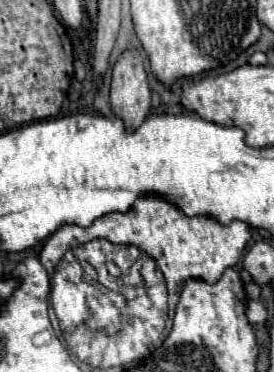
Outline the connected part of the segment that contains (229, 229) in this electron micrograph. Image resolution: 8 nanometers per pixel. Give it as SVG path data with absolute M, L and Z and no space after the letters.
M147 195L147 197L143 197L143 199L137 199L137 203L133 205L133 209L127 211L125 215L123 215L123 213L107 213L107 215L95 219L89 227L65 225L65 227L57 229L57 231L47 239L47 243L43 245L43 249L41 249L41 253L39 253L39 261L41 261L41 265L47 269L47 273L53 275L55 265L61 261L61 257L65 255L67 249L77 247L77 245L87 243L87 241L93 241L93 239L99 239L99 237L107 239L107 241L113 243L113 245L117 245L117 243L135 245L135 247L139 247L141 251L145 251L147 255L151 255L151 257L157 261L157 265L159 265L159 269L163 271L165 281L167 281L169 307L171 307L169 323L167 323L167 329L163 331L163 339L165 339L165 335L167 335L169 329L171 329L169 325L171 325L171 321L173 321L173 309L175 309L175 305L177 305L177 301L179 301L179 291L183 289L183 283L185 283L187 279L191 279L191 277L193 277L193 279L203 279L203 281L207 281L207 283L215 283L215 281L221 277L221 271L225 271L227 267L233 267L233 265L237 263L237 259L241 257L241 253L243 253L243 249L245 249L245 245L247 245L247 241L249 241L251 235L249 235L249 227L247 227L243 221L231 221L229 225L219 225L219 223L215 223L215 221L211 221L211 219L207 219L207 217L185 217L175 205L167 203L165 199L161 199L161 197L157 197L157 195Z

